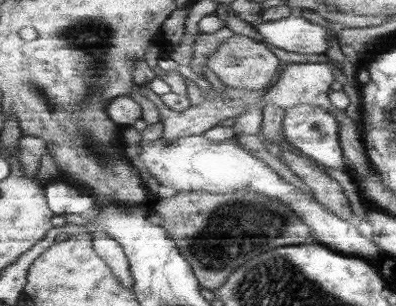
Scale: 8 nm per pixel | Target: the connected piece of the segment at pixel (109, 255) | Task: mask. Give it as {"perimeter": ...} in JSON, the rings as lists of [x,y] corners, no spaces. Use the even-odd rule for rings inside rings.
{"perimeter":[[[101,231],[92,232],[93,245],[97,254],[109,263],[112,271],[122,280],[122,283],[129,288],[134,285],[134,278],[131,274],[130,262],[125,249],[111,235]]]}

